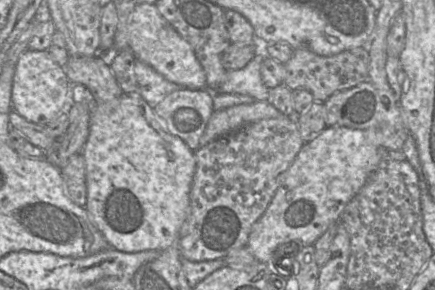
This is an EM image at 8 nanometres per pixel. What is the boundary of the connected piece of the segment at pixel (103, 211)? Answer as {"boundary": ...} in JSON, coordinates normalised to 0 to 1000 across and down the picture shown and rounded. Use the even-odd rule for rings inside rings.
{"boundary":[[[166,290],[166,345],[205,366],[207,459],[189,514],[200,641],[195,717],[251,852],[287,872],[375,866],[411,834],[414,793],[437,703],[437,655],[451,579],[446,521],[423,483],[389,459],[352,369],[317,324],[280,324],[260,345],[225,352],[195,297]]]}

